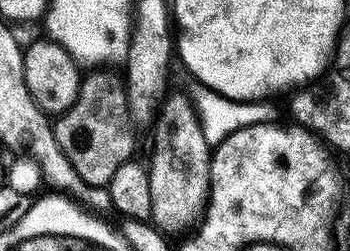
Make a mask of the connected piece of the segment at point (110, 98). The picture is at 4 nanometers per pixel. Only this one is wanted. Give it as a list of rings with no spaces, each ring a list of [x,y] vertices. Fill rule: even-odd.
[[[92,71],[92,73],[83,78],[80,82],[80,90],[74,99],[74,103],[66,112],[59,114],[55,118],[54,128],[56,131],[56,142],[66,159],[74,167],[81,179],[88,185],[98,185],[107,187],[114,171],[122,167],[122,163],[133,160],[134,153],[132,148],[136,145],[136,139],[132,135],[134,126],[128,116],[128,91],[123,80],[115,77],[112,71]]]

